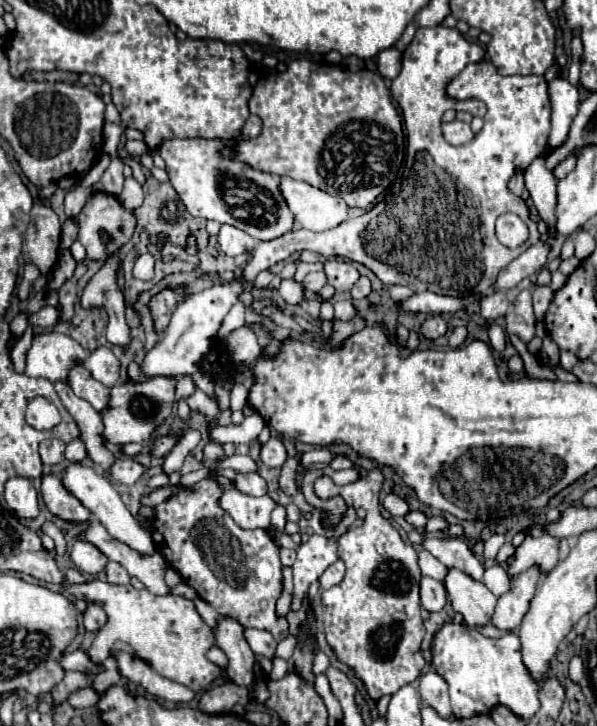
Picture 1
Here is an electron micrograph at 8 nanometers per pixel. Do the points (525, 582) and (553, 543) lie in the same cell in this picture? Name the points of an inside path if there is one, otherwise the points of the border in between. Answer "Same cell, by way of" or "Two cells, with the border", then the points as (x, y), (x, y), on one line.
Two cells, with the border (511, 579), (513, 579), (517, 574), (521, 574), (521, 572), (528, 570), (531, 566), (536, 565), (540, 566), (540, 569), (542, 570), (543, 574)

